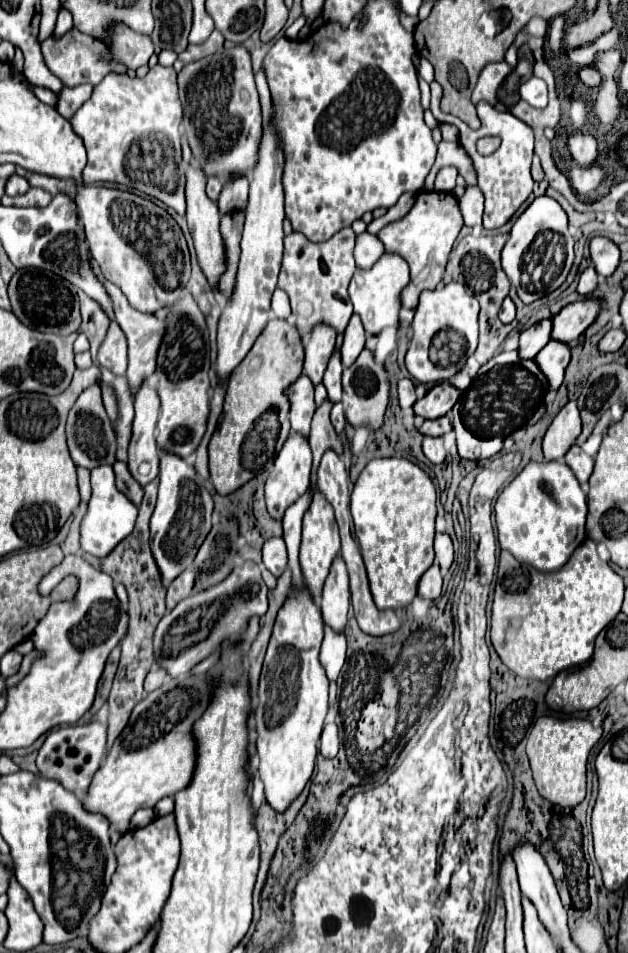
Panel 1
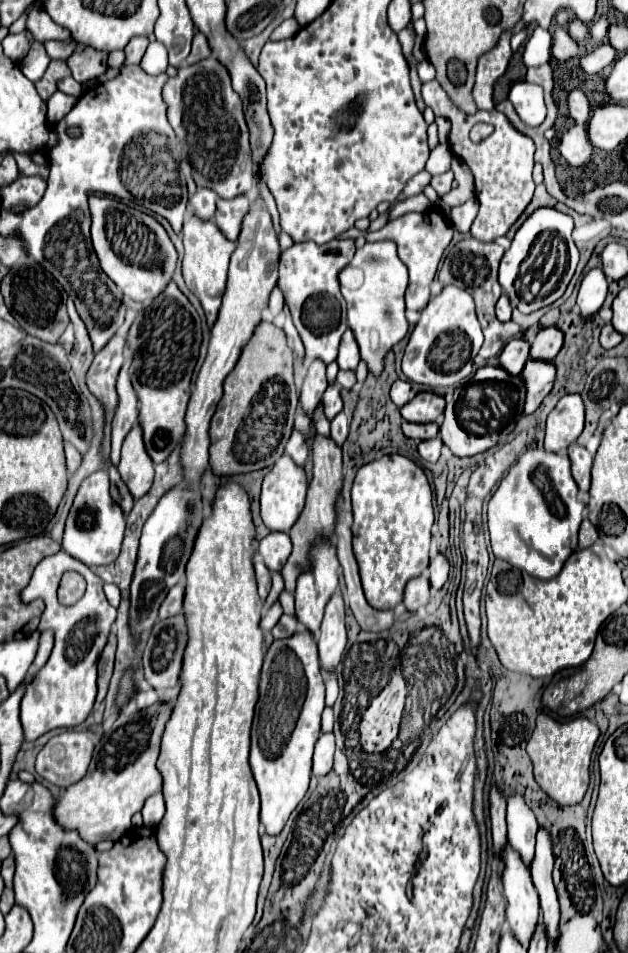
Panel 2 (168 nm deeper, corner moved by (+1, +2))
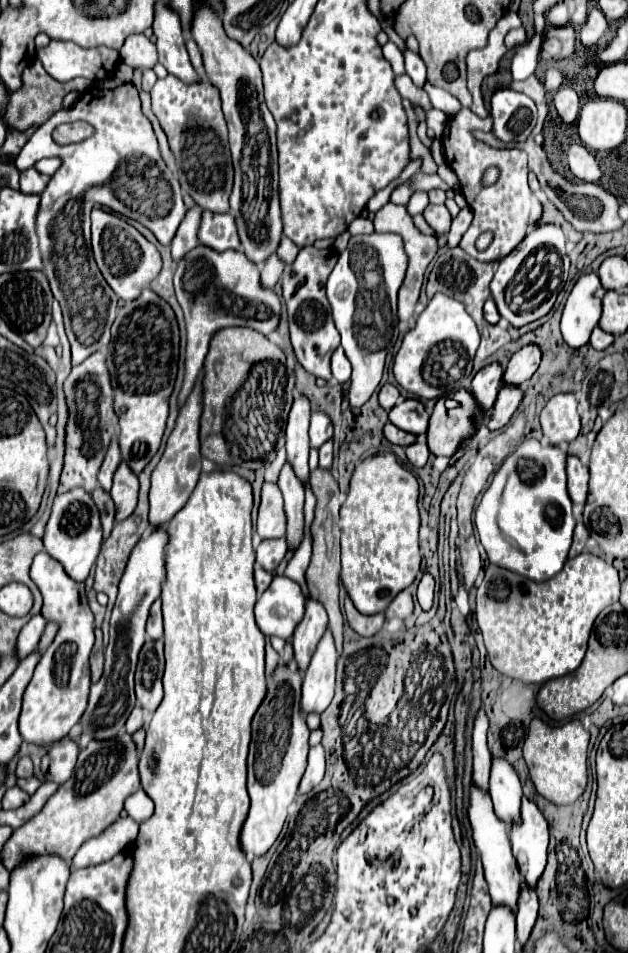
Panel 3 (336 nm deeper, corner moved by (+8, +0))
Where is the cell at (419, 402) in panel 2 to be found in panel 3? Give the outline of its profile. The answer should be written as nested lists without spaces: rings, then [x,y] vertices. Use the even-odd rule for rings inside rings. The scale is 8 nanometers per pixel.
[[[406,399],[390,409],[390,421],[406,433],[422,435],[428,427],[428,413],[418,399]]]

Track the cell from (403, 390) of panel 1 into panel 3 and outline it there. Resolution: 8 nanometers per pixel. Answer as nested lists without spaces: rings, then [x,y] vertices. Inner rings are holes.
[[[392,383],[382,385],[382,389],[380,389],[380,393],[378,393],[380,405],[382,405],[386,411],[390,411],[390,409],[396,405],[398,397],[400,397],[400,393],[398,393],[398,389],[396,389]]]

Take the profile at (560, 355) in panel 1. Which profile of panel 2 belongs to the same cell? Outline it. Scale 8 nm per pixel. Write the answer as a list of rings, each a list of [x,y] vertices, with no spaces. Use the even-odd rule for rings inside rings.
[[[527,361],[521,375],[527,383],[527,399],[523,411],[533,413],[551,393],[557,369],[551,361]]]

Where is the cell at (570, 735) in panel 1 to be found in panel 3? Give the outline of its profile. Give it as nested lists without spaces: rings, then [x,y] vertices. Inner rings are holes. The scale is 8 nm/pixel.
[[[532,719],[524,741],[524,761],[530,779],[542,797],[556,805],[570,805],[584,793],[588,781],[588,741],[590,733],[576,719],[560,727],[550,727],[542,719]]]

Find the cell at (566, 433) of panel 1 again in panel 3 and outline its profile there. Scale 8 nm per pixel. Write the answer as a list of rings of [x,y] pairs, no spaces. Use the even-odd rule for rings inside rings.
[[[574,393],[554,395],[540,413],[540,423],[544,429],[544,437],[552,445],[570,443],[580,433],[580,417],[578,417],[578,401]]]

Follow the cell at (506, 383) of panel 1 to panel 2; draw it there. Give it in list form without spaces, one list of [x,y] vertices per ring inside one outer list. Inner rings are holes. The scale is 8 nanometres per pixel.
[[[483,365],[479,367],[465,383],[461,383],[451,399],[447,401],[443,423],[439,427],[439,435],[443,443],[457,455],[457,457],[471,457],[489,451],[501,441],[501,433],[515,423],[525,405],[525,385],[523,377],[511,377],[499,365]]]

